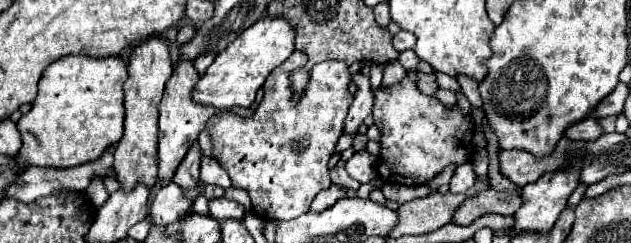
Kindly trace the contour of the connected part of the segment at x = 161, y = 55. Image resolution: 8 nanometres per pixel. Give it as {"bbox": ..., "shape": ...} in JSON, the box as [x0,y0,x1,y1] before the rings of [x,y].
{"bbox":[115,36,173,190],"shape":[[[149,36],[133,48],[127,64],[129,80],[125,82],[125,134],[115,150],[115,176],[123,190],[131,190],[137,182],[153,186],[157,182],[157,106],[163,96],[165,82],[173,74],[169,46],[161,36]]]}

